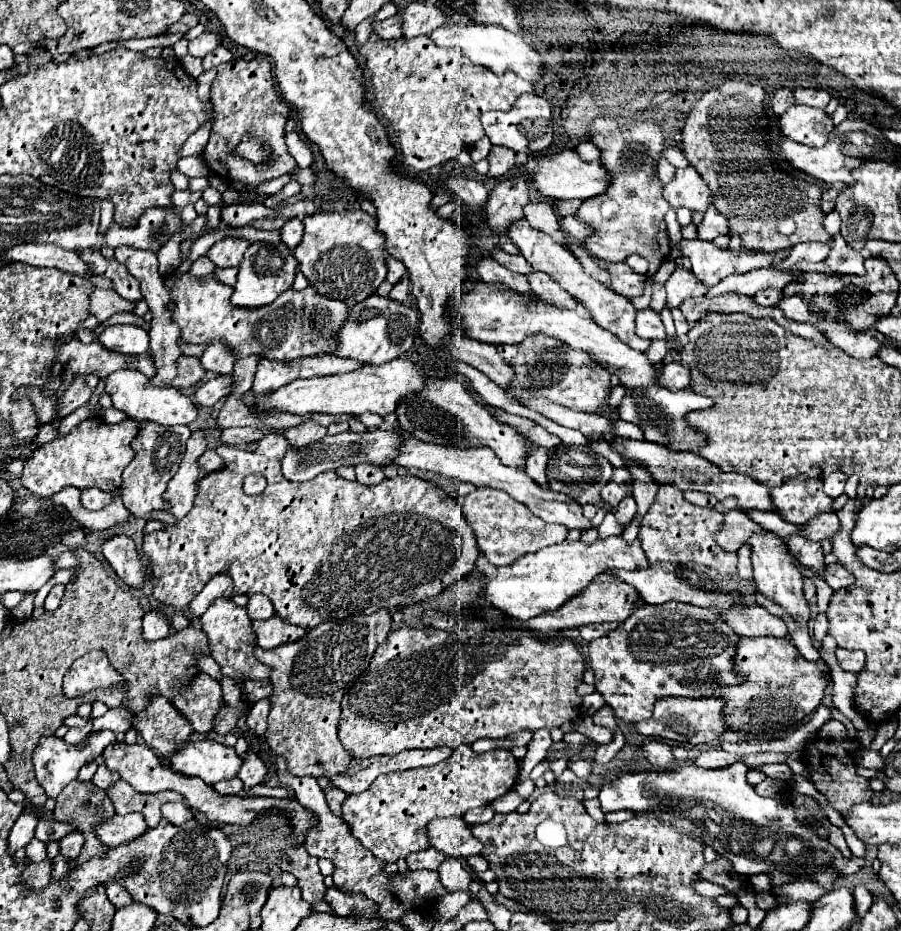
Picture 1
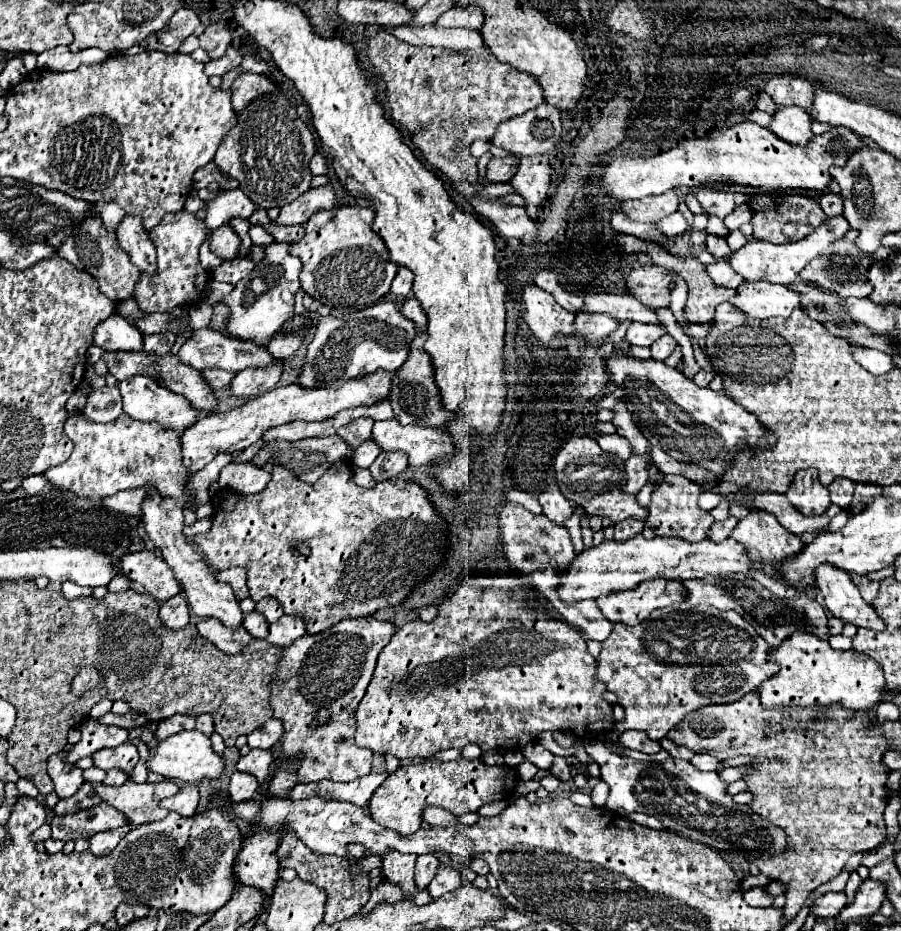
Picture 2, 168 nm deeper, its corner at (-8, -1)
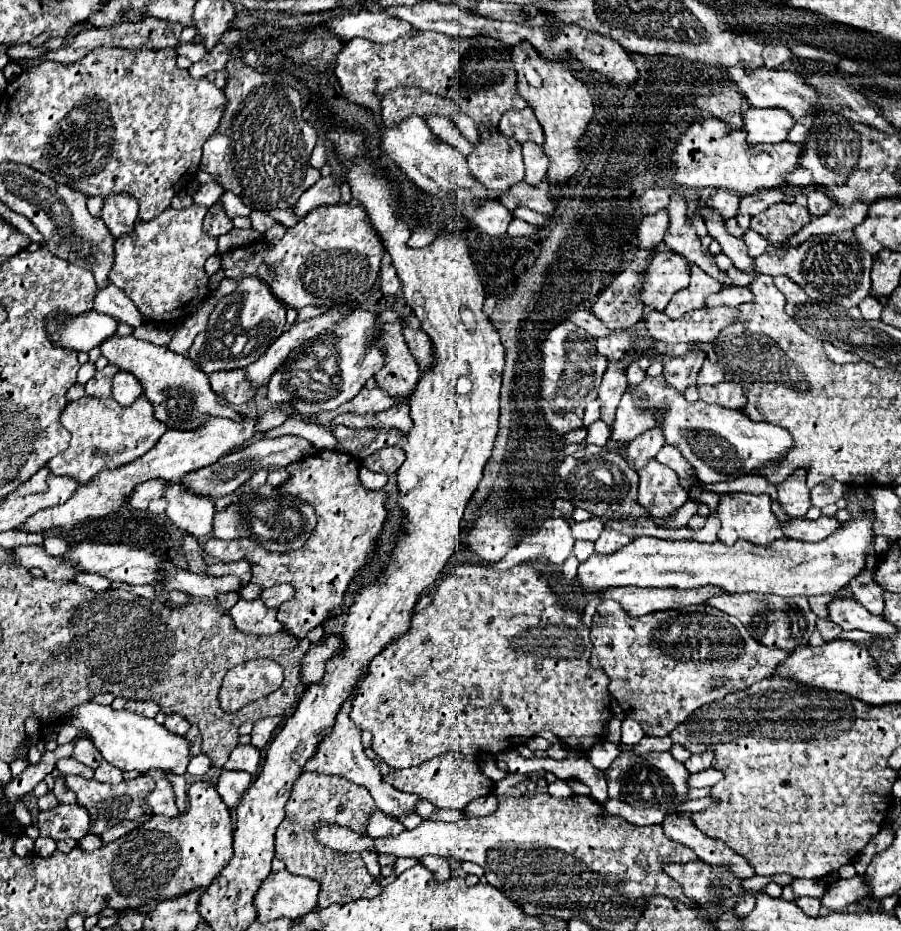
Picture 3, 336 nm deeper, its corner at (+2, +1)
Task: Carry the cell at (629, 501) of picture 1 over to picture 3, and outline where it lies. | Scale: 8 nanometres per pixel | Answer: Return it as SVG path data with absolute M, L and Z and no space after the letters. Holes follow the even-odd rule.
M605 528L599 540L595 542L595 554L615 554L615 550L619 550L619 546L627 546L627 542L631 542L629 536Z

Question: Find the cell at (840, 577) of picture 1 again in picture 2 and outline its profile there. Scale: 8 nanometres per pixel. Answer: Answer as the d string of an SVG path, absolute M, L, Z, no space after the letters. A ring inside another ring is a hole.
M851 576L851 578L853 578L853 582L859 586L859 592L861 592L861 596L863 596L867 602L871 602L871 600L877 596L879 582L871 582L871 580L867 580L865 576Z

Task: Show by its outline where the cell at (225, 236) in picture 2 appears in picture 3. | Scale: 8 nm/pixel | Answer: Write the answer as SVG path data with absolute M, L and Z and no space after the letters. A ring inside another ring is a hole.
M221 202L213 204L213 206L209 208L207 216L205 216L205 232L207 232L209 236L215 236L215 238L217 238L217 236L221 236L221 234L227 234L231 228L233 228L231 218L225 214Z

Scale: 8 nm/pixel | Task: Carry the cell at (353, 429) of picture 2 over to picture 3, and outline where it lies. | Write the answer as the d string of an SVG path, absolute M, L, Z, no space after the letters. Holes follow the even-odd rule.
M337 426L333 430L335 438L337 438L337 450L351 454L359 460L367 458L369 454L373 454L377 448L383 446L397 446L399 440L403 438L401 430L397 428L347 428L347 426Z

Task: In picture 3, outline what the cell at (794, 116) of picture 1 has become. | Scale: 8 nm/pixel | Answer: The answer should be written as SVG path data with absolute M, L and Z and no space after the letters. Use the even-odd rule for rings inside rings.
M753 108L743 112L743 130L751 144L783 142L793 126L793 118L781 108Z

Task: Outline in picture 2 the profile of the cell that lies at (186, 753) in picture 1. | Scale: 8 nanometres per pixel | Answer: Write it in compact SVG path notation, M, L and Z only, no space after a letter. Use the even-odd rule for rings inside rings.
M191 730L191 732L179 732L169 736L167 740L159 742L155 754L149 754L149 762L147 768L151 772L157 772L165 778L173 778L173 780L183 780L183 782L201 782L205 778L209 780L217 780L223 776L225 772L225 758L217 752L213 752L211 742L207 736L203 736L199 730Z

